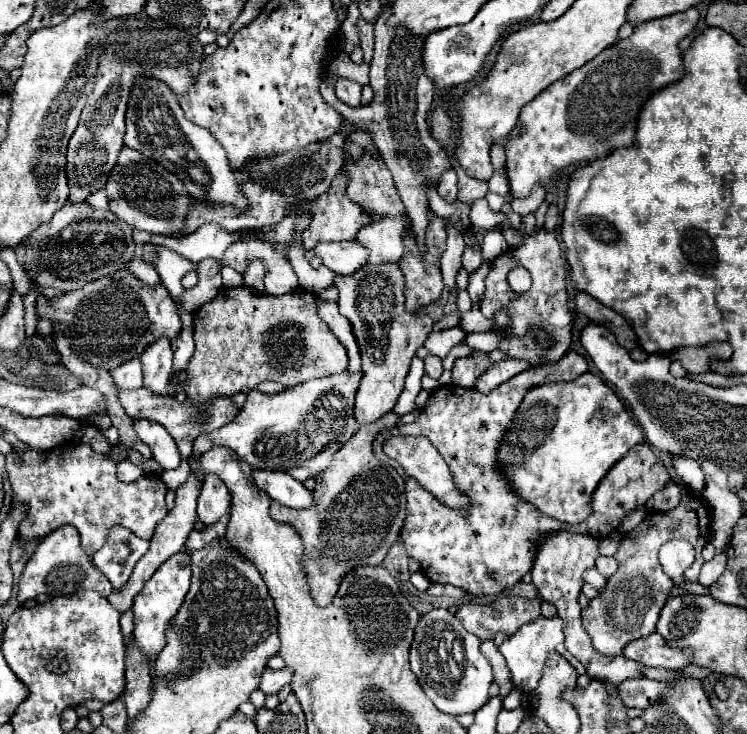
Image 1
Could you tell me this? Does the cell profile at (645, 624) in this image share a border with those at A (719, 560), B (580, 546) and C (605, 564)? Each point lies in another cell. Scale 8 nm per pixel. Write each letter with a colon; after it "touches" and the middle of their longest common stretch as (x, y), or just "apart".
A: touches (699, 570)
B: touches (591, 640)
C: touches (616, 569)

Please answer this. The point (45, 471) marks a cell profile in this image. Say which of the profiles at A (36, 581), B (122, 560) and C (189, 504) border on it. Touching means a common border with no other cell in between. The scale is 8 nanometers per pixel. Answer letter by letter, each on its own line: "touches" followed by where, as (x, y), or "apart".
A: touches (78, 534)
B: touches (127, 529)
C: touches (157, 524)

